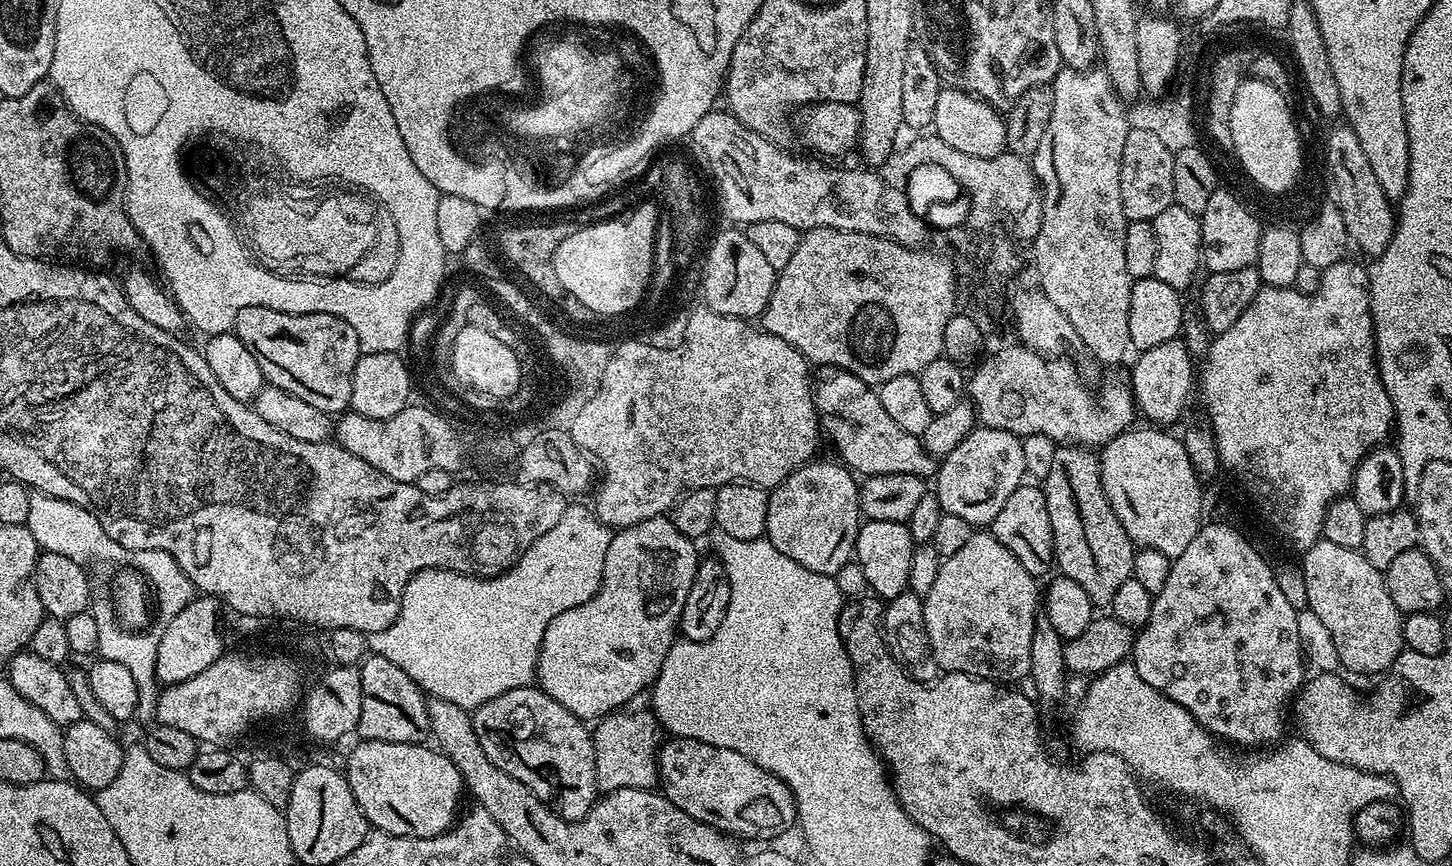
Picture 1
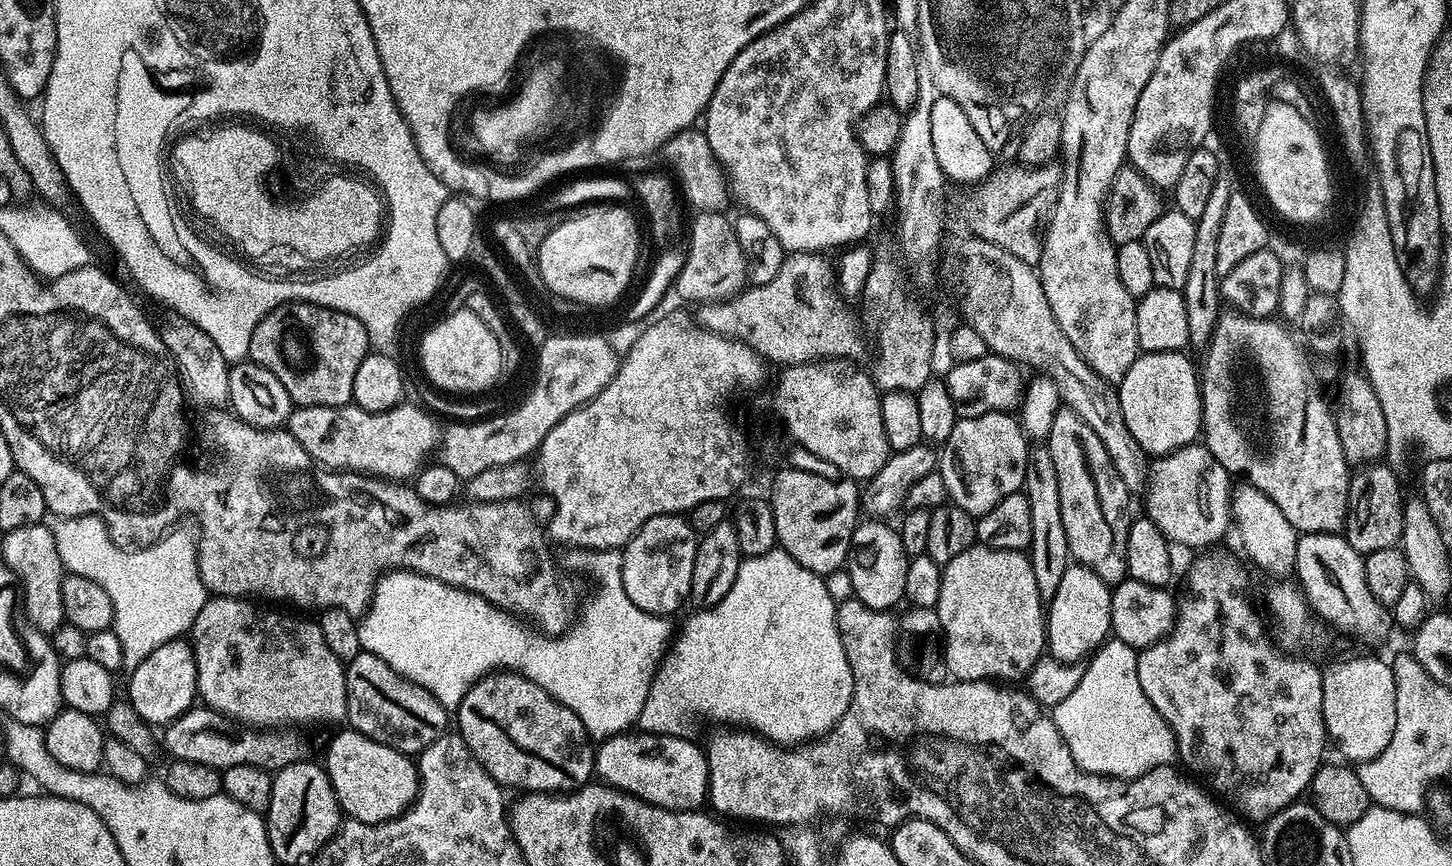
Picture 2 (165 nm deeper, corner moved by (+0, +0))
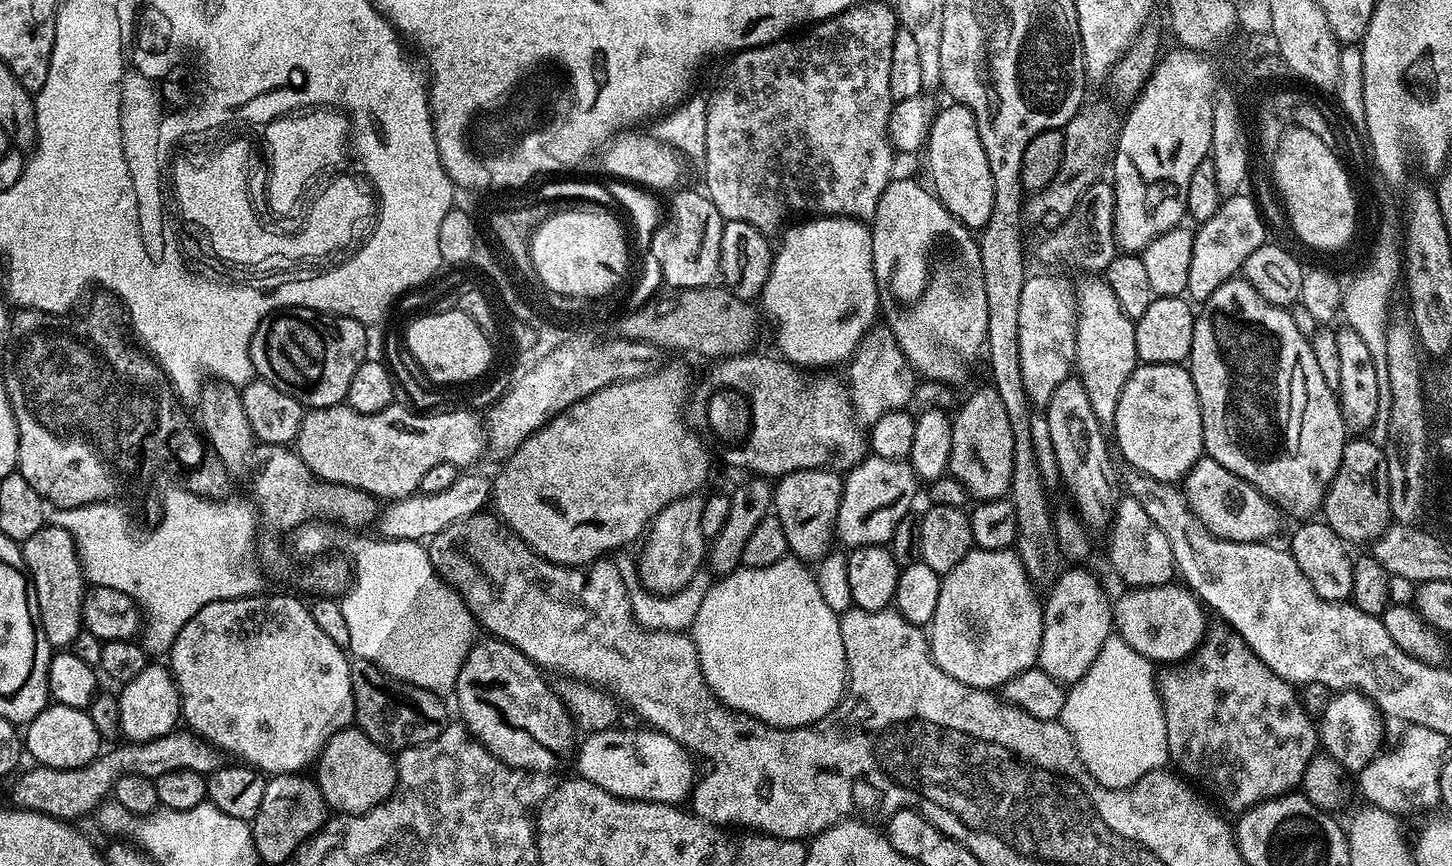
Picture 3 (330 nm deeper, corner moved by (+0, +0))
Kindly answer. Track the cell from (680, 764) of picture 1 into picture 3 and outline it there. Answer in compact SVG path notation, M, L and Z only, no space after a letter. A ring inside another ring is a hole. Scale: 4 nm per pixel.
M617 726L614 728L607 728L601 732L589 732L583 737L584 741L579 741L578 751L575 753L576 756L576 768L581 777L590 782L594 782L594 786L598 786L602 790L606 790L610 794L620 797L622 800L645 800L651 804L671 804L673 806L683 805L683 800L687 798L692 792L692 760L688 757L688 752L681 741L670 738L664 732L659 730L653 730L651 727L645 726L645 728L623 728L623 726Z

